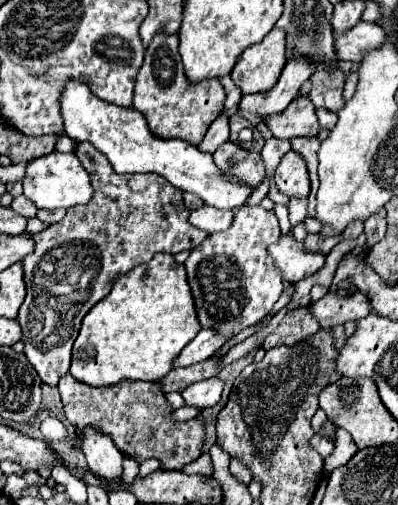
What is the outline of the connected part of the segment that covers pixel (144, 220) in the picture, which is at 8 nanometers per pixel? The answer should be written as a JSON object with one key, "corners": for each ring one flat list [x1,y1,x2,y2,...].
{"corners":[[88,142,78,144,76,156,92,178,90,180,94,188,92,200,88,204,76,204,68,208,66,216,60,222,48,226,44,232,32,234,34,252,30,252,22,260,24,282,28,284,28,306,20,308,16,320,22,328,24,354,28,362,34,366,42,382,50,386,58,386,60,376,64,376,70,368,70,350,78,336,82,318,88,314,88,310,96,302,108,296,112,284,120,276,130,272,134,266,152,260,152,256,158,252,178,254,184,250,194,250,208,236,206,232,190,224,188,220,190,210,182,202,184,192,180,192,176,186,172,188,172,184,168,184,164,176,156,176,150,172,148,174,118,174,108,164,108,158]]}

